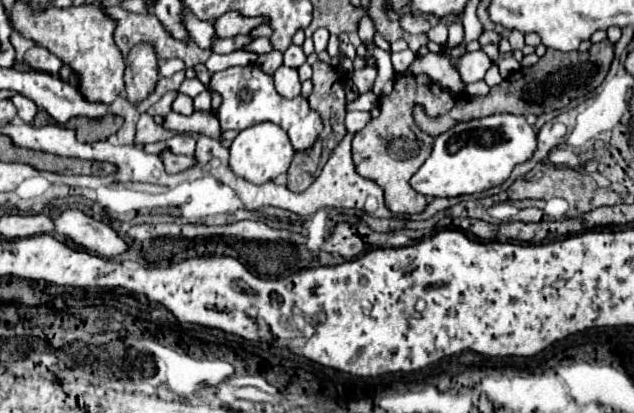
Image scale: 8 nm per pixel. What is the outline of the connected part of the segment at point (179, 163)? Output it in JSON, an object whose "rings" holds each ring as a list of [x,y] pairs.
{"rings":[[[162,152],[160,156],[162,156],[162,162],[164,162],[168,174],[176,174],[176,172],[188,170],[188,168],[192,168],[196,164],[194,156],[176,156],[172,152]]]}

